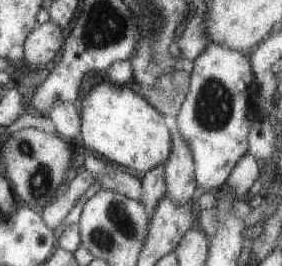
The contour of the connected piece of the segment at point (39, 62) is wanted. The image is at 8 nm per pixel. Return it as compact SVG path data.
M54 21L36 25L24 41L24 61L28 69L50 68L64 49L65 36L66 31Z

